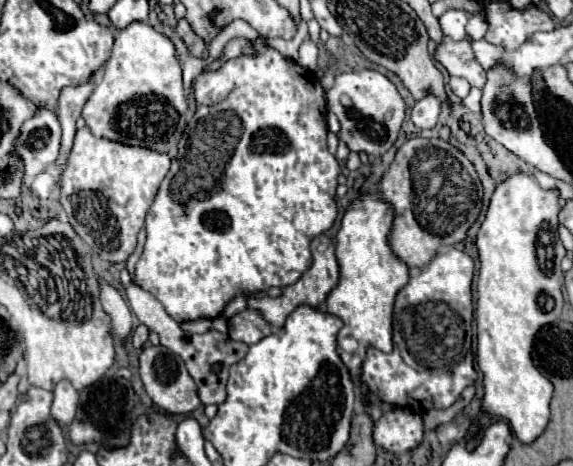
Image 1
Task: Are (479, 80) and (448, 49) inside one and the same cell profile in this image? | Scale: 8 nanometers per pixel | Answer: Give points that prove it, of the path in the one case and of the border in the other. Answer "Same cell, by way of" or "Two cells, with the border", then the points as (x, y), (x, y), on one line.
Same cell, by way of (445, 56)

